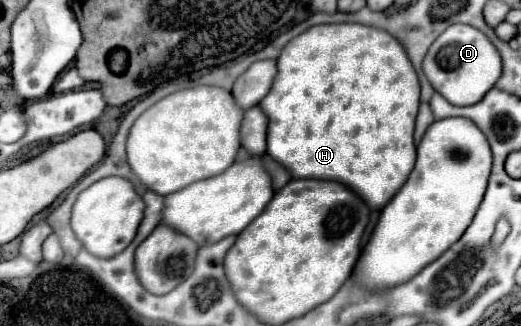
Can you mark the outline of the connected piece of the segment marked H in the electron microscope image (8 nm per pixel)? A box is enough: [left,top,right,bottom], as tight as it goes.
[258,24,420,210]

